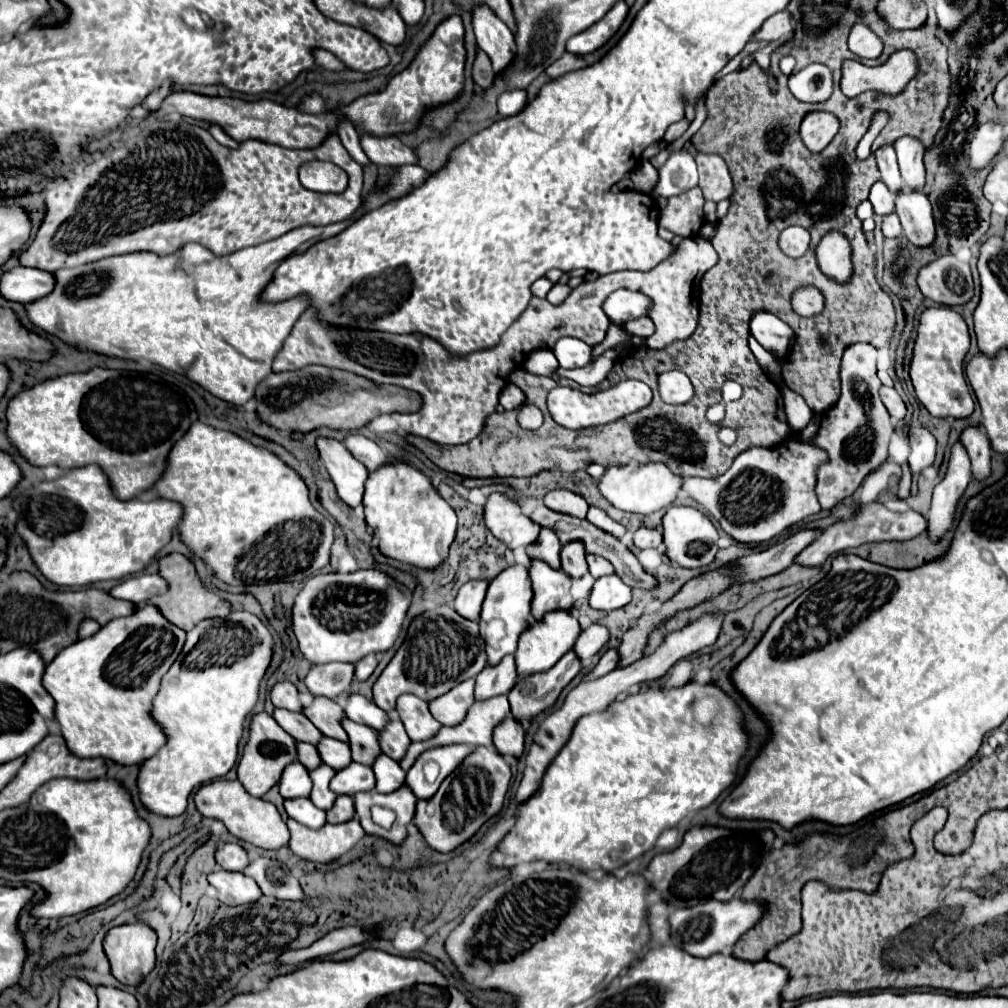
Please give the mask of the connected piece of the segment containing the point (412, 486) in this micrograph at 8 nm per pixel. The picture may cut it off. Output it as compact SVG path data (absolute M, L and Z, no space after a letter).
M392 463L370 473L364 493L366 523L378 537L378 551L416 569L436 571L448 557L456 535L456 513L438 495L430 479L408 463Z

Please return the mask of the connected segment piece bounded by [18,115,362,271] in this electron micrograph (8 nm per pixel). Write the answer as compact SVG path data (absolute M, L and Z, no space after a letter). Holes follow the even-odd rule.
M166 115L164 121L162 117L148 117L138 125L138 133L128 137L122 147L108 155L92 157L72 179L48 185L42 191L42 197L46 207L44 221L28 247L18 253L18 261L24 267L56 271L134 251L170 255L190 241L198 241L214 255L228 255L244 247L278 239L280 235L304 225L320 227L348 219L362 203L362 167L346 153L336 135L328 137L316 149L292 151L252 139L244 141L238 149L228 149L218 145L206 129L190 123L188 119L172 119ZM314 159L332 161L348 173L348 187L342 195L314 193L300 185L298 167Z

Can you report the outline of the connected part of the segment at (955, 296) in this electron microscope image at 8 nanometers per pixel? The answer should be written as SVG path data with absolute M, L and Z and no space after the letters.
M944 255L920 269L918 287L924 297L946 307L964 305L974 295L970 265L958 261L954 255Z

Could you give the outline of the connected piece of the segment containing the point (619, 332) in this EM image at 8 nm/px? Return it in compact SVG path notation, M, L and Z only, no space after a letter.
M610 323L608 333L602 343L596 345L592 350L592 361L595 361L604 351L623 344L629 344L632 341L632 335L613 323Z

